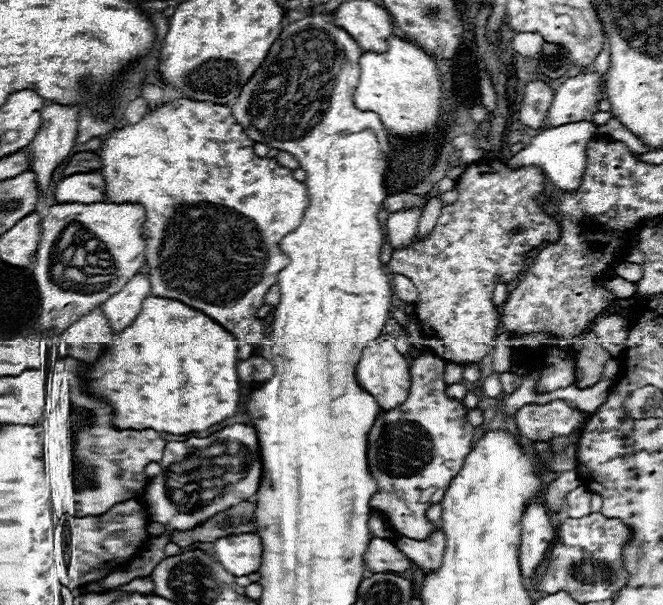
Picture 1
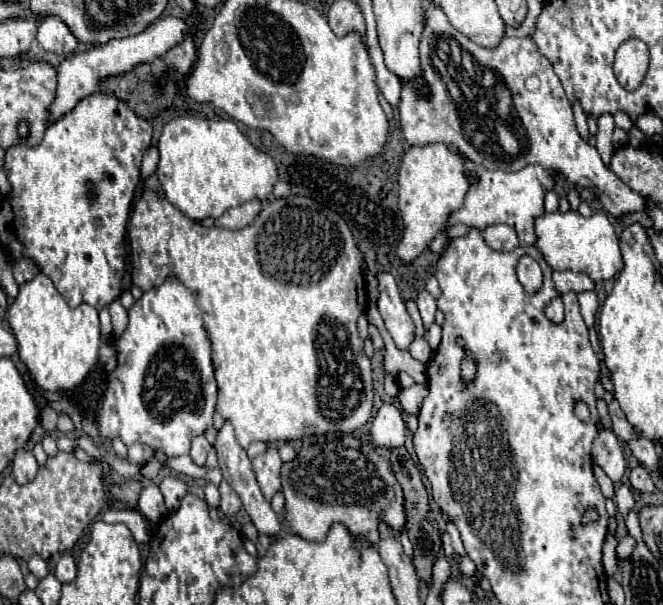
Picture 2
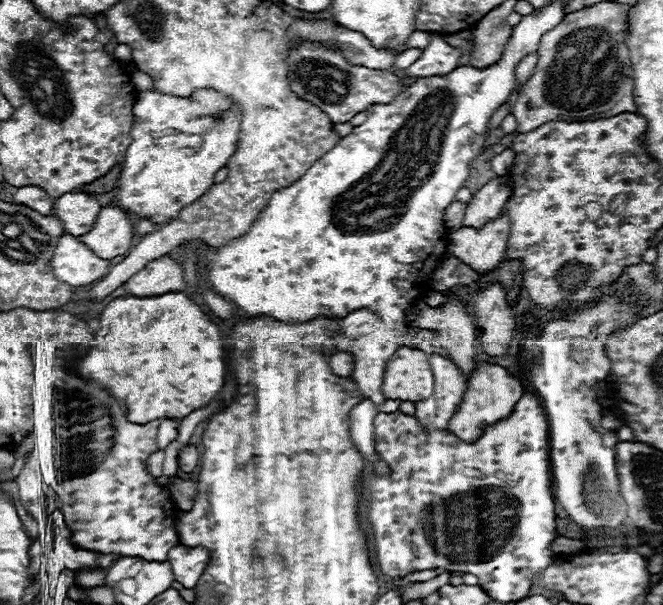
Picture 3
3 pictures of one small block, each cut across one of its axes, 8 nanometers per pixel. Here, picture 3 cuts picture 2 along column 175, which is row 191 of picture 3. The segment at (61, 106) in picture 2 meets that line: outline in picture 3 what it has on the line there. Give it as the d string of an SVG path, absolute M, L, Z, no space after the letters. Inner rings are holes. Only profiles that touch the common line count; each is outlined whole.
M22 186L22 188L18 188L18 192L14 194L14 202L26 204L32 210L44 214L44 216L54 214L54 198L46 190L38 188L38 186Z

